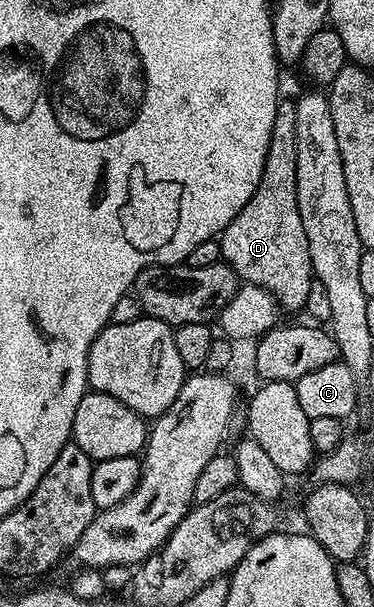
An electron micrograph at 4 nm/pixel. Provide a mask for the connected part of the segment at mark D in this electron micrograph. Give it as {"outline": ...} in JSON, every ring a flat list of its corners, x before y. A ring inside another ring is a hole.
{"outline":[[280,100,277,115,273,119,273,131,269,139,269,147,265,155,265,167,261,171,261,179,257,183,257,191,237,211,237,215,228,223,217,240,222,260,235,272,240,282,249,285,261,285,274,295,280,310,299,309,311,297,313,274,311,272,311,256,309,255,309,239,305,235,305,227,301,227,301,211,297,211,297,123,295,122,295,101]]}

